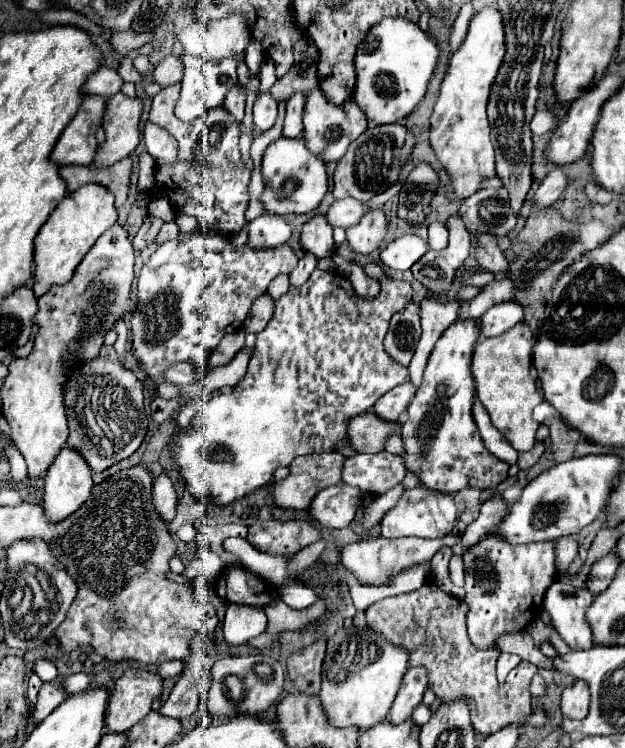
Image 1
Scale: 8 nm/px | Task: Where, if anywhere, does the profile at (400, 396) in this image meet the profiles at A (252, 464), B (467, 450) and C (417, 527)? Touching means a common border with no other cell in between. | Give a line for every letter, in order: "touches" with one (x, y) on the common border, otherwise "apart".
A: touches (388, 391)
B: touches (409, 404)
C: apart

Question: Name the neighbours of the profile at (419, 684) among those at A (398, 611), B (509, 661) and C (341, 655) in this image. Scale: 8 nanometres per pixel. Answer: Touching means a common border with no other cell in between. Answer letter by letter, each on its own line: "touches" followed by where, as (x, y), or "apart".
A: touches (425, 671)
B: apart
C: touches (396, 694)

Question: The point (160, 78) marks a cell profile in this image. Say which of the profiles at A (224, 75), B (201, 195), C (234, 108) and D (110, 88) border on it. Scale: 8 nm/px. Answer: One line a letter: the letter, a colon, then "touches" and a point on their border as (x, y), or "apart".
A: touches (182, 69)
B: touches (170, 85)
C: apart
D: apart

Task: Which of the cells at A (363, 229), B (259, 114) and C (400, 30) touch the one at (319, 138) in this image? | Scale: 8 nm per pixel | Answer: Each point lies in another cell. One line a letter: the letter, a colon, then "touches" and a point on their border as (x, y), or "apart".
A: apart
B: apart
C: touches (361, 110)

